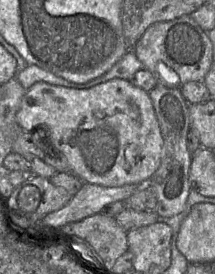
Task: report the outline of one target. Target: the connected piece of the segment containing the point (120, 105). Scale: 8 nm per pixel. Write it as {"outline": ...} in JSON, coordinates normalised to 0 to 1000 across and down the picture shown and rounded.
{"outline":[[[530,285],[391,325],[242,310],[205,296],[167,299],[116,332],[93,376],[93,394],[74,416],[74,438],[107,478],[191,478],[214,496],[233,529],[307,584],[326,606],[330,628],[409,668],[493,682],[553,682],[591,672],[679,672],[749,595],[763,515],[721,420],[707,365],[684,332],[619,310],[586,288]]]}

